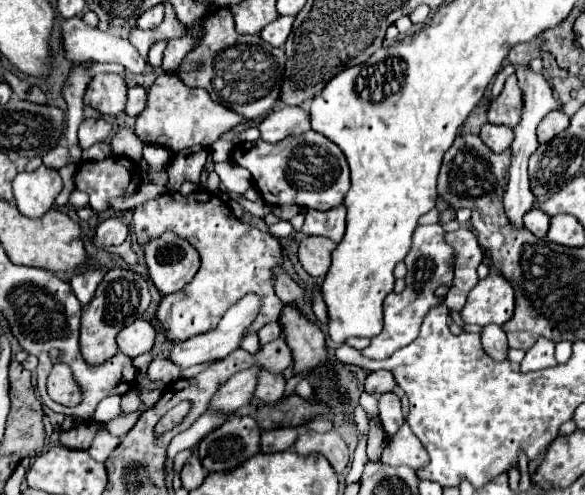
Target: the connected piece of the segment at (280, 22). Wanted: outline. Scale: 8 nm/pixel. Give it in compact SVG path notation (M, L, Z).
M279 16L277 20L273 20L271 24L267 24L261 30L261 38L265 42L269 42L271 46L283 46L285 44L285 38L291 32L293 22L295 22L295 16Z

